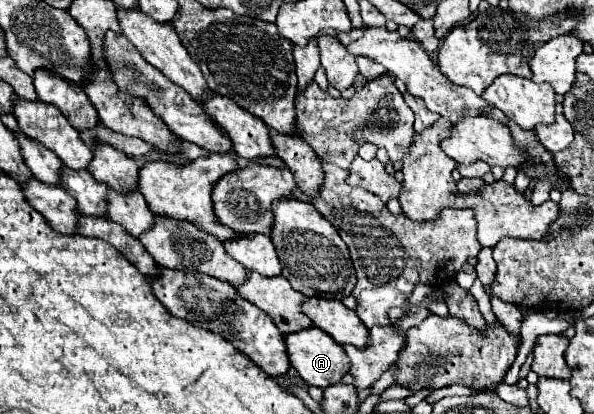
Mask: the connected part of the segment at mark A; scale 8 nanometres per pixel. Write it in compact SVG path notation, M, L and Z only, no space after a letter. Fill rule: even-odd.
M315 326L293 332L293 334L285 334L285 346L287 346L287 356L291 366L301 374L305 384L325 388L325 386L337 384L339 378L347 372L347 354L343 346Z

